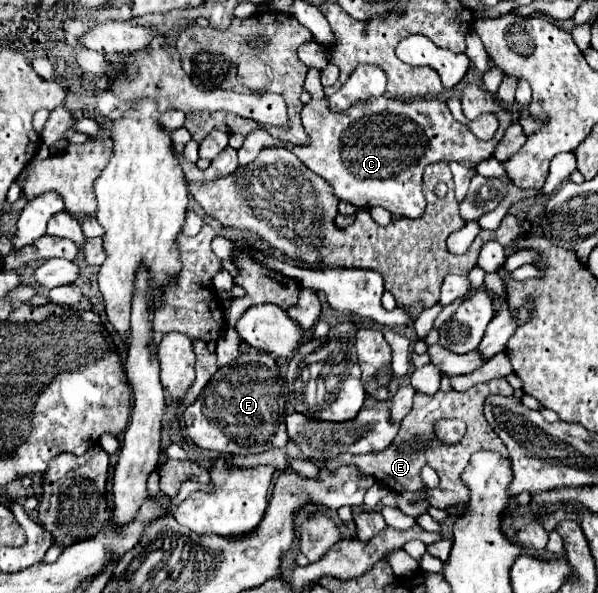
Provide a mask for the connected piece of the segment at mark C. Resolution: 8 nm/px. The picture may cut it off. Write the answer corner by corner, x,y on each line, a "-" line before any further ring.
477,86
477,114
473,112
473,118
483,114
483,112
493,112
499,118
499,130
491,140
477,140
477,136
473,136
469,132
467,126
459,124
447,104
443,104
443,100
439,98
421,98
421,100
393,100
387,96
379,96
373,100
357,100
357,104
353,104
353,108
349,108
349,112
329,112
329,100
321,98
321,100
311,100
309,104
303,106
303,128
307,130
311,144
309,146
287,146
309,170
313,170
315,174
319,174
321,178
325,178
333,190
335,196
339,200
345,200
349,204
353,204
355,208
373,208
373,206
381,206
385,210
389,210
393,216
403,216
403,218
421,218
425,212
425,198
421,192
421,176
423,176
423,168
433,164
433,162
459,162
465,168
477,168
479,162
487,160
495,146
499,144
505,128
511,124
513,114
503,108
503,104
499,102
497,96
485,92
483,88

